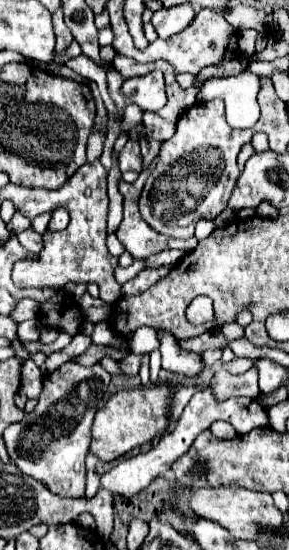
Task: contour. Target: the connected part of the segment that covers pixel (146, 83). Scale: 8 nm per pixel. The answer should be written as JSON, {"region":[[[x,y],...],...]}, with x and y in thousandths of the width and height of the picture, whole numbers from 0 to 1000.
{"region":[[[522,129],[495,140],[446,140],[412,165],[439,187],[467,187],[495,202],[550,202],[578,184],[557,129]]]}

